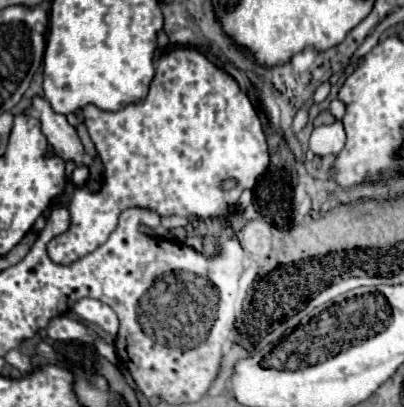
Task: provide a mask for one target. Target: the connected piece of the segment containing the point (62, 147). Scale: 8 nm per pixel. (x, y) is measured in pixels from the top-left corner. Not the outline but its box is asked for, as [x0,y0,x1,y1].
[32,96,84,164]

